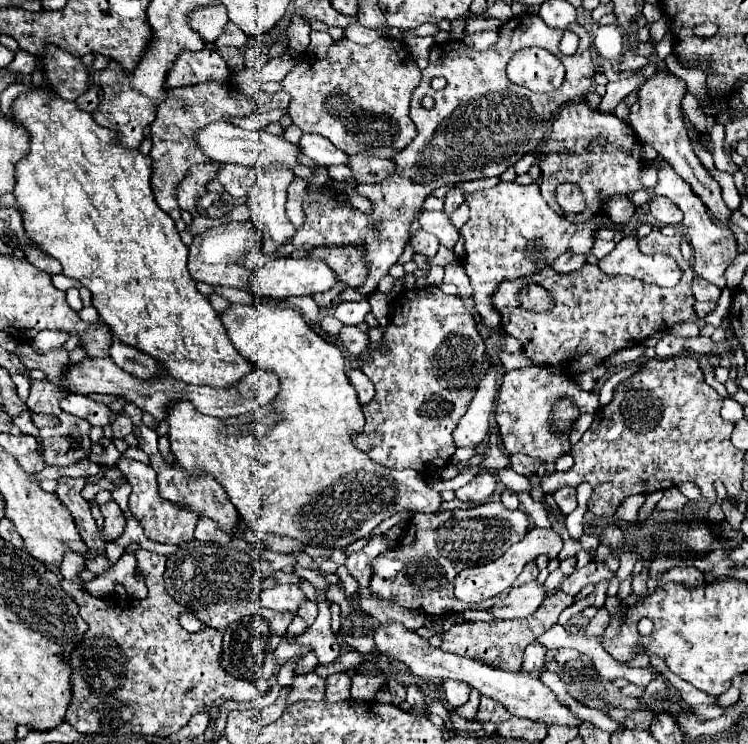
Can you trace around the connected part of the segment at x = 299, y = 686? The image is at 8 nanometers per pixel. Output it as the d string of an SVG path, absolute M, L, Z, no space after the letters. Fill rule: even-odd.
M305 673L299 675L293 685L291 685L291 693L289 693L289 703L295 701L303 701L303 699L311 699L311 701L322 701L325 698L326 680L313 673Z

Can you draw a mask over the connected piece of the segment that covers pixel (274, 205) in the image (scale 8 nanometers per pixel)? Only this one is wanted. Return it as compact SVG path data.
M257 167L257 169L259 169L259 177L257 177L255 185L249 191L247 205L251 207L251 221L255 223L257 231L263 235L261 249L263 249L263 253L271 255L271 253L277 253L297 233L297 229L293 227L293 223L285 215L287 187L289 187L289 183L293 181L295 175L293 175L293 171L279 169L279 167Z

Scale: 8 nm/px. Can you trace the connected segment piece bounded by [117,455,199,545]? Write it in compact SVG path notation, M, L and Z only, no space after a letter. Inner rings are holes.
M121 455L117 461L117 469L129 479L129 483L133 487L133 491L129 495L129 511L141 523L147 539L157 541L157 543L175 543L175 545L193 541L193 531L199 521L199 515L195 511L191 511L189 507L179 507L177 503L167 503L157 491L157 475L149 465L137 463L137 461Z

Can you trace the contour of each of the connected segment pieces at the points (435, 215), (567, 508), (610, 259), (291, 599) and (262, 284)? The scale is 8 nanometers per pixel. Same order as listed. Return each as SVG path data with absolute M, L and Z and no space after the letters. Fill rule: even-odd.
M423 210L419 217L421 227L425 227L429 233L433 233L441 245L453 249L457 239L459 239L459 230L455 229L449 221L449 213L445 211L428 211Z
M565 487L565 489L559 489L553 493L553 499L555 503L559 505L559 509L569 515L575 507L577 507L577 499L575 499L575 489L573 487Z
M631 229L615 249L599 259L599 269L607 275L631 275L643 283L655 283L661 287L677 285L681 269L669 255L643 255L637 247L637 231Z
M275 585L273 589L261 591L263 607L269 607L273 611L295 613L303 599L305 599L305 593L297 585Z
M279 257L279 259L271 259L267 261L263 267L259 267L253 275L251 281L251 291L257 297L303 297L303 295L313 295L319 291L327 291L333 285L337 285L337 275L335 271L331 271L329 265L321 263L319 259L313 257L303 257L303 259L293 259L293 257Z

